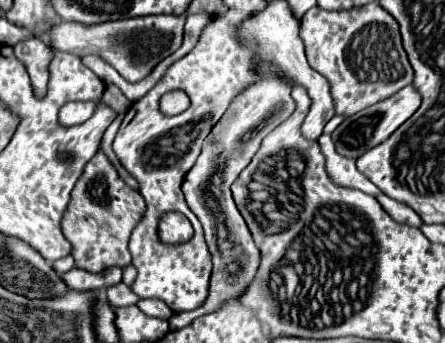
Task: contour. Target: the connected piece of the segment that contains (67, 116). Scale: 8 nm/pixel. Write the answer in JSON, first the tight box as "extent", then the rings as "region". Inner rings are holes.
{"extent":[58,102,96,127],"region":[[[70,102],[60,108],[58,124],[63,127],[76,126],[86,122],[94,114],[96,104],[94,102]]]}

